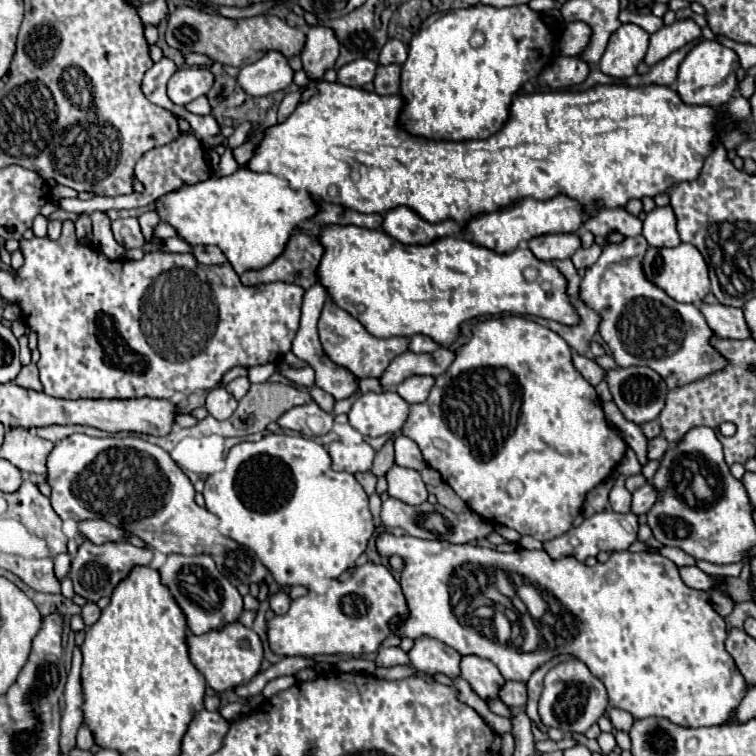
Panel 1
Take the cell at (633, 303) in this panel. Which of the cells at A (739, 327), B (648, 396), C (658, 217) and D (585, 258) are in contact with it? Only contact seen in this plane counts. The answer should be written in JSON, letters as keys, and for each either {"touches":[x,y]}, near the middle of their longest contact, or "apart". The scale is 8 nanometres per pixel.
{"A":{"touches":[705,319]},"B":{"touches":[651,368]},"C":{"touches":[645,239]},"D":{"touches":[597,259]}}

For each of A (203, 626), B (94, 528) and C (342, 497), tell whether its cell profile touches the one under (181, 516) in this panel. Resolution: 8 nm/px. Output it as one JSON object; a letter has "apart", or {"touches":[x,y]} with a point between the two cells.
{"A":{"touches":[213,562]},"B":{"touches":[107,522]},"C":{"touches":[235,540]}}

